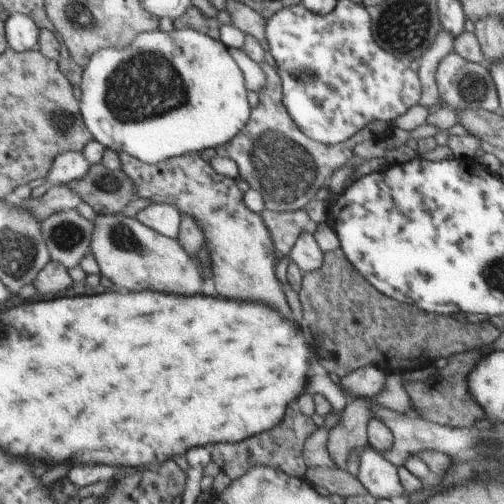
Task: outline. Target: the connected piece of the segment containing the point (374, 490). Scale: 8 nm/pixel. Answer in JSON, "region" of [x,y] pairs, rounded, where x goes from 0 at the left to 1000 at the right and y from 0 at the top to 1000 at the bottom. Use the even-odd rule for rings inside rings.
{"region":[[[726,885],[714,903],[708,952],[748,992],[808,980],[794,958],[788,929],[734,885]]]}

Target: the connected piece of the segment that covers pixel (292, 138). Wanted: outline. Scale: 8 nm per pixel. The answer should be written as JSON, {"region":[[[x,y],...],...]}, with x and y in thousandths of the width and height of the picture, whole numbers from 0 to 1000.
{"region":[[[524,121],[516,127],[528,171],[512,183],[516,204],[498,218],[490,250],[450,286],[429,292],[431,310],[456,313],[470,321],[476,351],[492,363],[496,375],[520,381],[524,411],[540,421],[577,421],[605,415],[607,405],[623,395],[637,371],[655,361],[663,337],[685,327],[687,317],[698,313],[702,290],[750,274],[754,266],[766,274],[770,246],[740,240],[673,286],[639,286],[611,274],[603,262],[579,240],[571,218],[563,212],[560,159],[550,143]]]}

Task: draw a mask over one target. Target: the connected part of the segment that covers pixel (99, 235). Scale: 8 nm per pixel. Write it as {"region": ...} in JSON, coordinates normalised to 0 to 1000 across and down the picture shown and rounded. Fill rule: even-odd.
{"region":[[[192,425],[179,472],[179,502],[185,504],[198,544],[220,556],[234,575],[302,575],[353,587],[405,583],[397,522],[365,500],[353,476],[341,476],[286,448],[270,433],[236,425]]]}

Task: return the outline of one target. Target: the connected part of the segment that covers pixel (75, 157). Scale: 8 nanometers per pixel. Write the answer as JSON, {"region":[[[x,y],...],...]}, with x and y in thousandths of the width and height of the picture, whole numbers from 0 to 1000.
{"region":[[[137,298],[123,302],[103,325],[93,349],[93,367],[131,367],[167,353],[177,337],[177,323],[159,300]]]}

